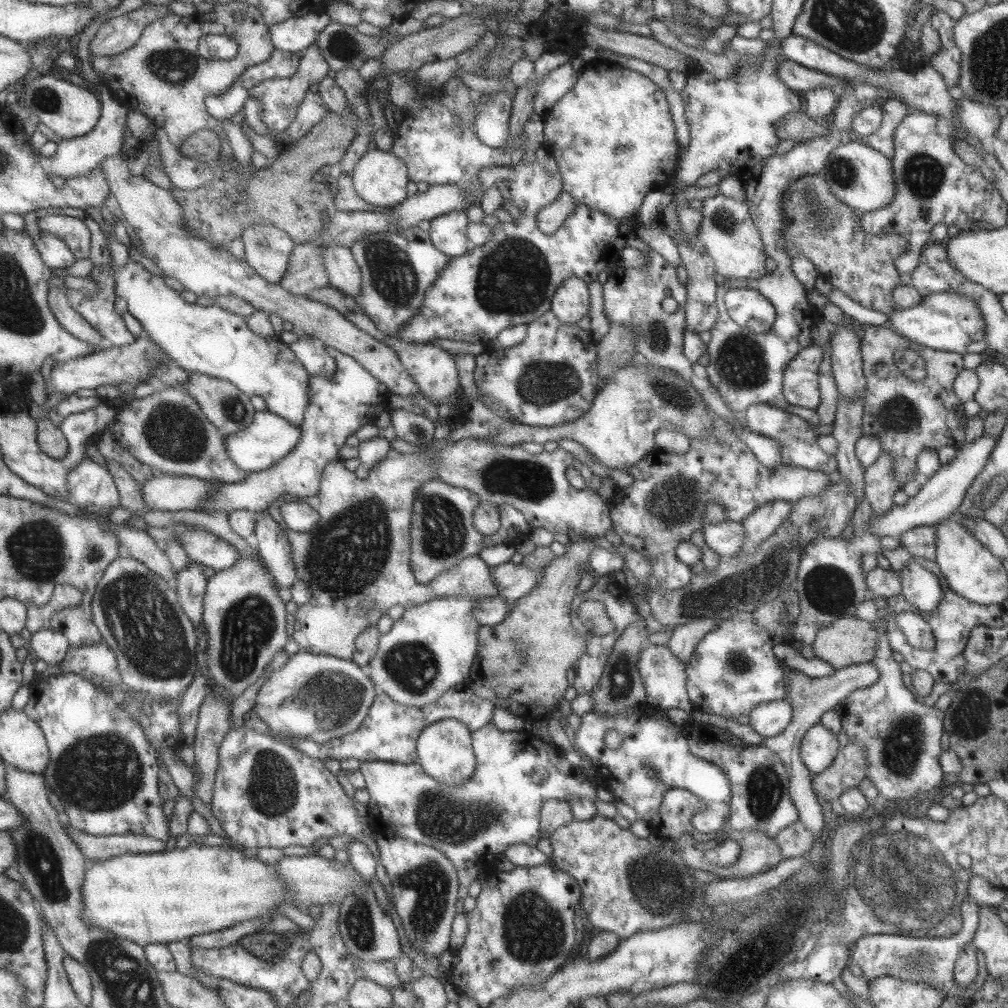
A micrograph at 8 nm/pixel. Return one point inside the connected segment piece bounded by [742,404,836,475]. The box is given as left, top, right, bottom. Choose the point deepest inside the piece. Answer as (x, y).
(797, 438)

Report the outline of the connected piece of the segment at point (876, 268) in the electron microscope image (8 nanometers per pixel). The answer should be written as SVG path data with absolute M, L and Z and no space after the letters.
M821 172L817 174L808 174L797 177L796 180L790 185L785 187L784 193L782 194L782 199L780 200L780 207L782 208L782 214L784 214L784 222L782 226L782 231L780 235L783 239L783 253L787 253L787 259L793 259L799 257L799 254L803 254L803 257L807 257L811 261L811 265L815 268L815 271L818 273L819 281L826 282L830 287L843 292L844 296L847 296L851 301L863 306L864 308L871 308L876 310L876 312L881 312L881 314L886 315L888 318L891 316L891 313L895 313L895 310L898 310L898 307L893 302L892 291L900 285L900 275L895 269L894 263L895 259L899 257L899 254L905 253L907 251L907 245L904 241L904 238L899 235L872 235L862 231L860 227L859 217L846 205L843 204L831 191L827 181L824 179L824 176Z

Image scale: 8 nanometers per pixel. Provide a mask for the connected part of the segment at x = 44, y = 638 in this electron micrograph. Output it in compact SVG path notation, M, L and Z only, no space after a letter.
M41 629L31 637L31 648L36 656L51 665L62 661L71 647L63 632L52 629Z

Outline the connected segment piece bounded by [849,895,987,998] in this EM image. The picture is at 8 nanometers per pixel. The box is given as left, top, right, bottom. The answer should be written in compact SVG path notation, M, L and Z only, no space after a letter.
M969 895L961 901L960 904L960 915L962 916L961 928L948 937L913 937L905 936L903 934L871 934L863 935L857 938L850 949L850 963L857 964L862 972L862 977L864 979L874 979L878 976L893 976L899 980L904 980L905 982L914 982L915 984L924 984L925 986L930 986L930 988L938 988L944 992L944 996L962 996L962 998L971 998L972 994L975 994L987 978L986 962L983 953L976 950L976 963L977 963L977 976L975 980L968 984L967 986L957 986L953 980L953 968L955 966L955 961L959 956L959 953L966 947L966 944L971 944L974 932L976 931L978 925L980 904L976 903L973 898Z

